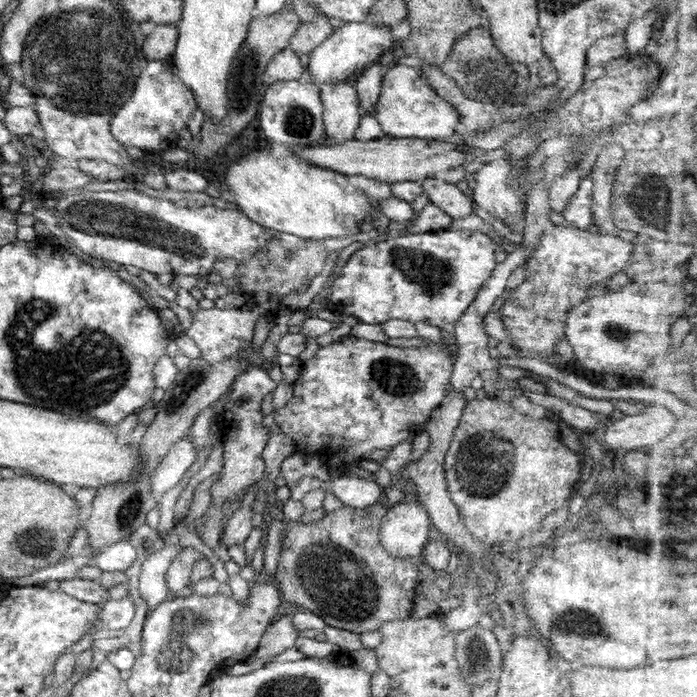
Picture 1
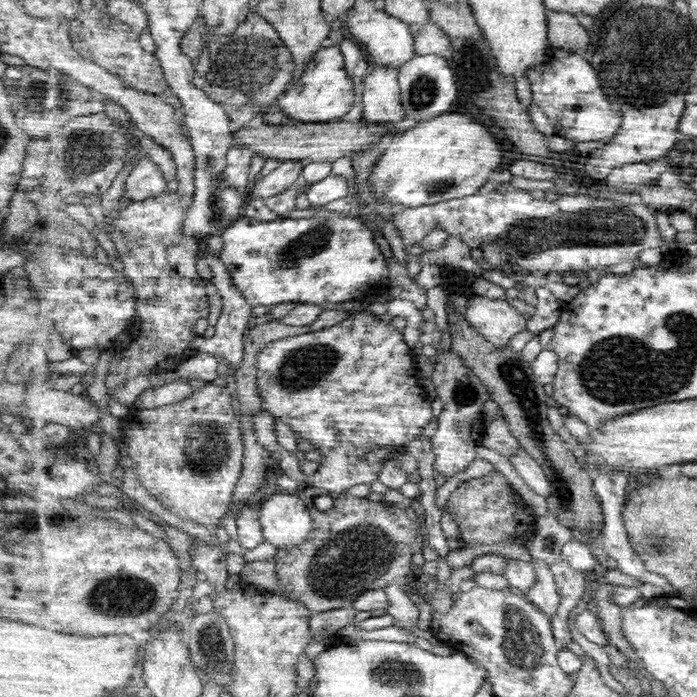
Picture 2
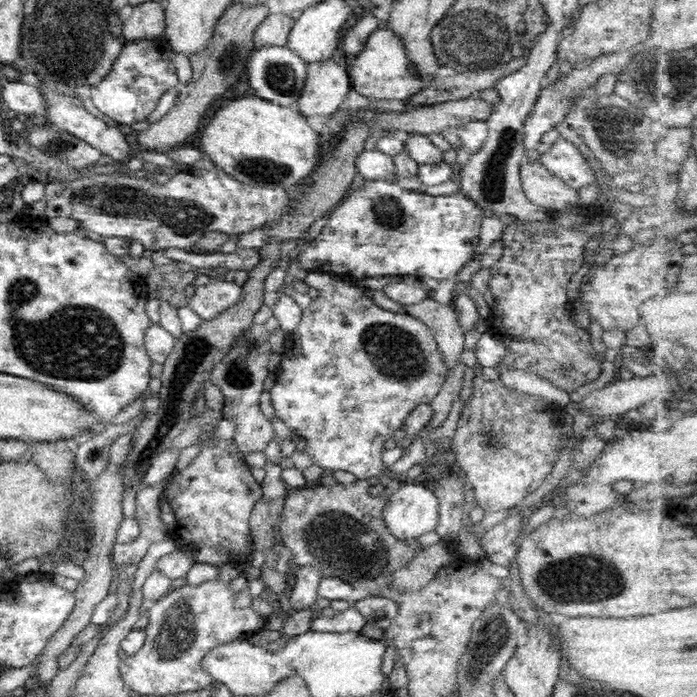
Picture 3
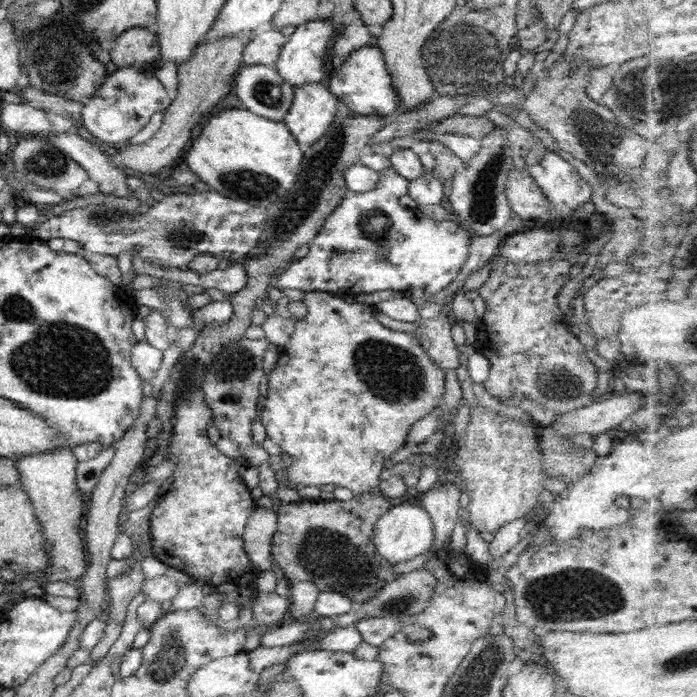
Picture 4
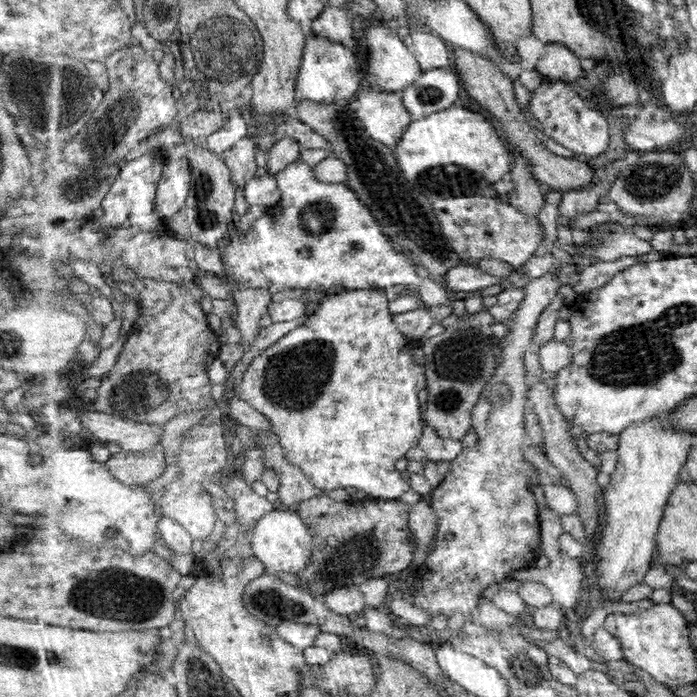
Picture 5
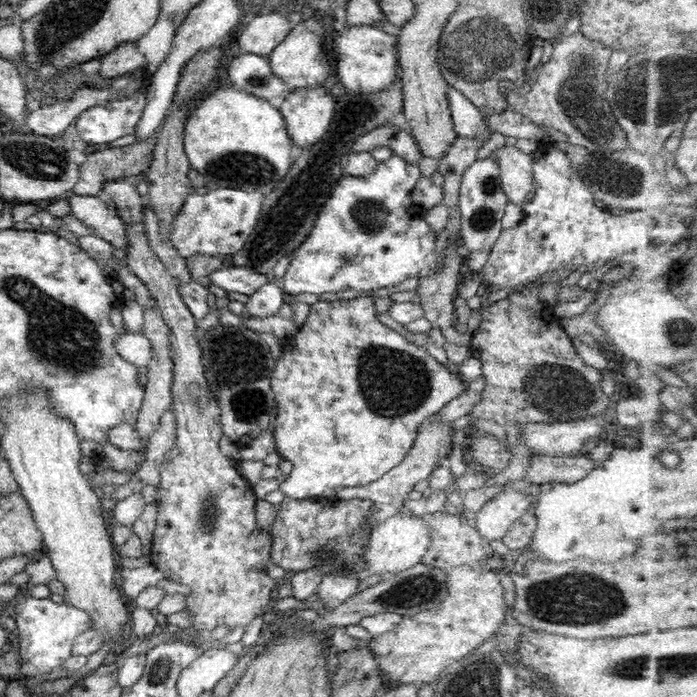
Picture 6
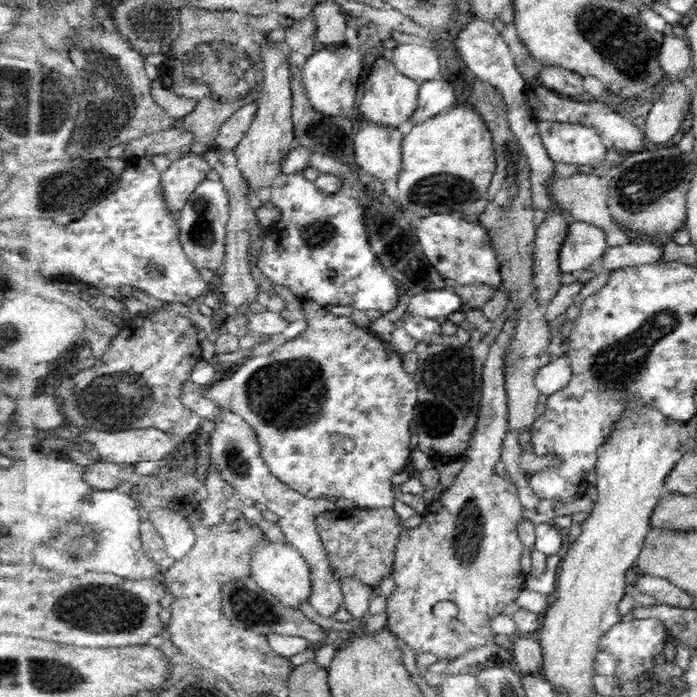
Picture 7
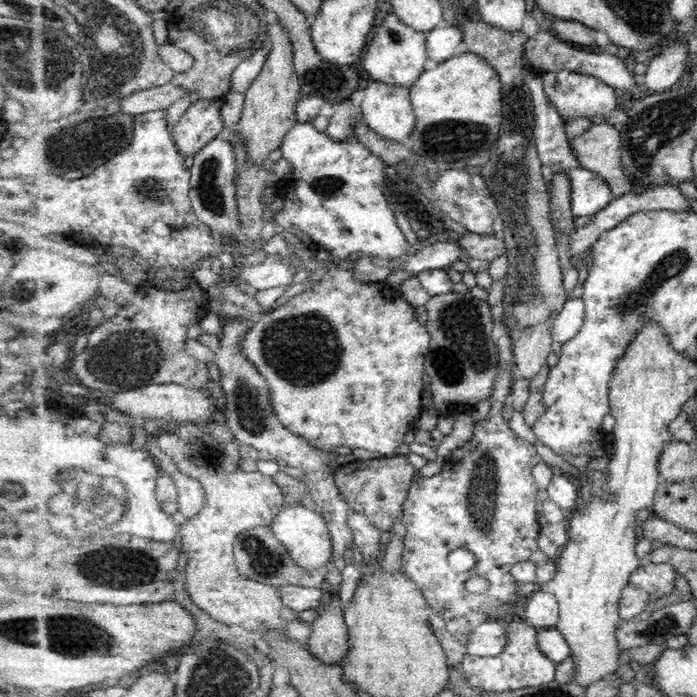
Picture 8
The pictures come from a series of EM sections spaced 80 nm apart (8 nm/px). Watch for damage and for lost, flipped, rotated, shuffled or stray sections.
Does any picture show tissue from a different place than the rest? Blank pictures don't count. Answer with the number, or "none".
none

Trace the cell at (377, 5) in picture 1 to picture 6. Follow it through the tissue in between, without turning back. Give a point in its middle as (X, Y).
(396, 7)

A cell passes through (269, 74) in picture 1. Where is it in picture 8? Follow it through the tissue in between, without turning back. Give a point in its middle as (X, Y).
(424, 12)

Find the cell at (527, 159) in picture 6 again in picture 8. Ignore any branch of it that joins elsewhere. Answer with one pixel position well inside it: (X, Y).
(204, 121)

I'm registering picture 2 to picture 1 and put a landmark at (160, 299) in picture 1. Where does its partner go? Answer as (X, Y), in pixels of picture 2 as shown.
(556, 298)

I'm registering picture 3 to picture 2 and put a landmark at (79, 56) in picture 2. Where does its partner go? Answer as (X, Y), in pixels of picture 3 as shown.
(636, 41)

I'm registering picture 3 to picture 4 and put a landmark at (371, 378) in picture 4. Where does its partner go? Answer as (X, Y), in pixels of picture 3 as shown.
(379, 360)

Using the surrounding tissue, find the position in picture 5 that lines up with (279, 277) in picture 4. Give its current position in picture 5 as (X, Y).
(417, 271)

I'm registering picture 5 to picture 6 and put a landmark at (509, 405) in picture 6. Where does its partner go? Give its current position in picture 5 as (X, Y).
(182, 405)

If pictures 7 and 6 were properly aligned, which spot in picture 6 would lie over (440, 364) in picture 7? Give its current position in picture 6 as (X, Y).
(244, 346)

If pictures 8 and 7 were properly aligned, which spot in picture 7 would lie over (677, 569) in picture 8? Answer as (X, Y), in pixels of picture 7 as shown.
(660, 624)

